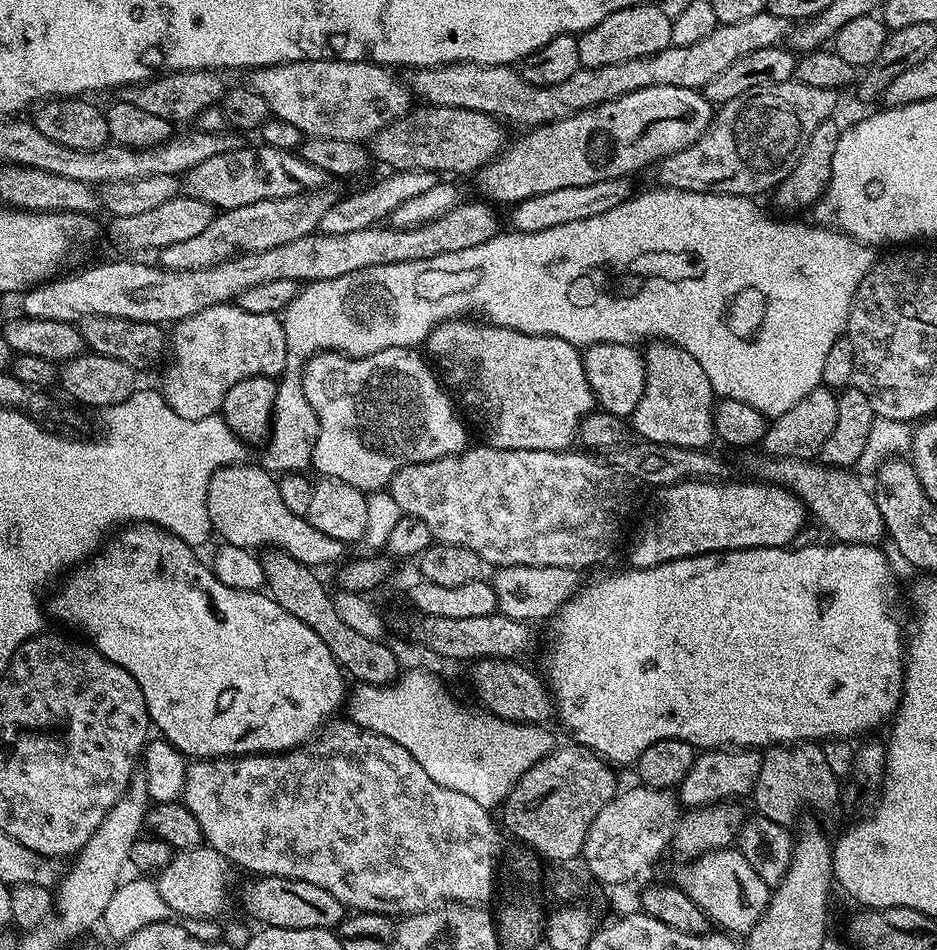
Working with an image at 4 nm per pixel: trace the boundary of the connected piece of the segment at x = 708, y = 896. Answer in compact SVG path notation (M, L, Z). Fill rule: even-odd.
M720 848L716 852L707 852L696 860L687 861L683 867L684 869L674 878L675 886L683 890L702 909L704 915L717 929L723 930L725 933L747 934L760 921L768 908L770 886L766 882L762 882L762 878L758 878L758 874L754 874L754 866L750 866L750 862L746 862L746 858L739 850Z

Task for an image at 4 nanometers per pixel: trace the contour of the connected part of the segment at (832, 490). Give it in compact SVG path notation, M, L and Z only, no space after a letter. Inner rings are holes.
M756 450L743 453L744 468L749 477L762 482L779 484L804 501L805 509L816 515L816 520L829 532L833 541L841 544L874 544L879 545L886 536L882 514L876 505L875 495L859 480L855 471L846 468L829 468L826 464L811 460L778 458L761 454Z

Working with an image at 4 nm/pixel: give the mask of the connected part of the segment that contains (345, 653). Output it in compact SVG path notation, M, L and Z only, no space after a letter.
M270 548L259 553L262 562L262 572L266 585L267 595L282 606L298 622L306 622L322 642L326 642L326 647L330 649L330 654L344 669L349 677L352 676L360 684L390 684L401 675L402 667L396 661L396 656L384 645L383 639L375 640L366 638L363 634L358 634L358 630L350 630L346 622L342 622L342 617L338 615L338 610L334 610L334 599L324 589L324 584L315 576L313 569L309 565L298 562L290 558L290 554L280 551L279 548Z

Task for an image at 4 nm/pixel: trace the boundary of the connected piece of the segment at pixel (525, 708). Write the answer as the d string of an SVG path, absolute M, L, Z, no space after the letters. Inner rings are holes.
M488 657L475 661L472 668L472 684L476 687L476 694L481 704L493 716L502 717L504 720L516 723L545 723L551 719L554 705L551 693L545 681L536 675L517 659L498 659Z

